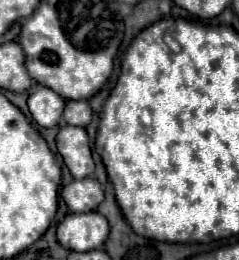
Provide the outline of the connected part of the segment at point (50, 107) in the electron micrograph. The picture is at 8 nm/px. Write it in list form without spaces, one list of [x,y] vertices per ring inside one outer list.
[[[38,87],[30,97],[28,97],[28,109],[32,113],[32,119],[40,127],[56,127],[62,123],[62,111],[64,111],[64,99],[54,93],[48,87]]]

